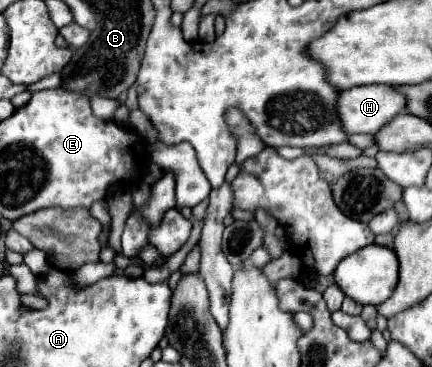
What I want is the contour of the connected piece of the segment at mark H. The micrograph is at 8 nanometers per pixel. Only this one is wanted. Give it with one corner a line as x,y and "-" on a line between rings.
358,86
338,98
338,116
348,134
376,134
406,108
406,96
396,86

